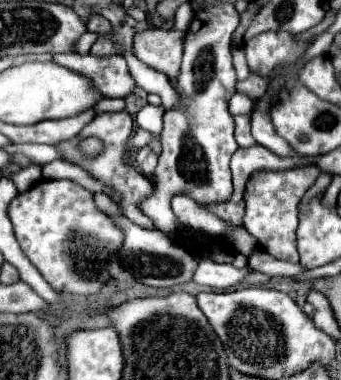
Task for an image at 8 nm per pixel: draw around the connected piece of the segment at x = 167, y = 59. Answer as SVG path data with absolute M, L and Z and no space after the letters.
M145 29L135 37L135 55L151 69L165 73L169 79L177 79L183 55L183 35L183 31Z

